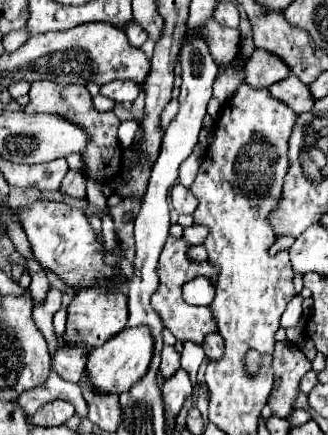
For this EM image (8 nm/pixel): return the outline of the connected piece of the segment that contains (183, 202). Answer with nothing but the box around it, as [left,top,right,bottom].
[171,184,197,214]

